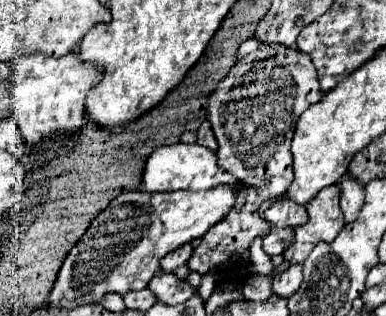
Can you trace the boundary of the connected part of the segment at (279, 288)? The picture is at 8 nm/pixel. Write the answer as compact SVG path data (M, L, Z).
M292 264L286 272L282 272L282 274L278 274L274 278L272 290L274 290L274 294L278 294L282 298L288 298L298 290L300 282L302 282L302 266L300 264Z

